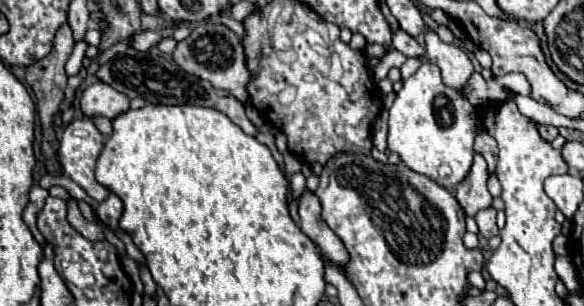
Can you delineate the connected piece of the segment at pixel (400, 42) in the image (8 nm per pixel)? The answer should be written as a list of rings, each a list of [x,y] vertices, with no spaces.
[[[402,28],[392,32],[392,46],[404,56],[416,56],[416,58],[424,56],[424,48],[412,36],[408,36]]]

